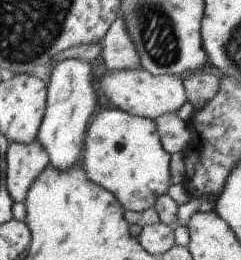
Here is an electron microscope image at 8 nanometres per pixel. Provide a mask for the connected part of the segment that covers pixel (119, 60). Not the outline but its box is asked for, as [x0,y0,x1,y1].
[99,16,141,70]

